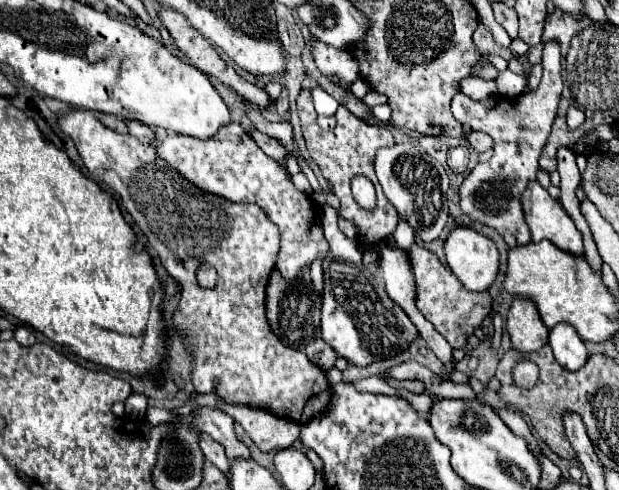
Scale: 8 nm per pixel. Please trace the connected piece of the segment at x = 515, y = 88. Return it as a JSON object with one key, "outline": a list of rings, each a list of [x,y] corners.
{"outline":[[[511,70],[499,72],[495,82],[497,82],[499,94],[505,98],[517,98],[523,94],[523,88],[525,88],[525,78],[519,74],[513,74]]]}

